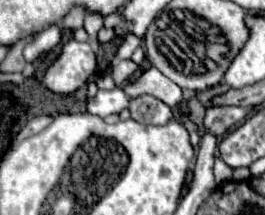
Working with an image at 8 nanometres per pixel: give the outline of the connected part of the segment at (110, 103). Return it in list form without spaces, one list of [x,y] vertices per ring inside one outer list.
[[[120,88],[98,90],[96,96],[86,102],[86,110],[90,114],[106,118],[110,114],[120,114],[124,108],[128,108],[128,102],[130,102],[128,96]]]

